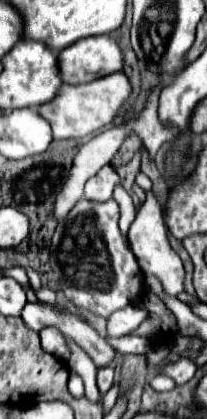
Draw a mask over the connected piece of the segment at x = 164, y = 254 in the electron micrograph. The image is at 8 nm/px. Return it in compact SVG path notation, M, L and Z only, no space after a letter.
M147 193L147 201L145 205L141 207L141 211L137 213L135 221L131 223L131 229L129 229L129 243L131 243L131 249L139 261L139 267L143 271L143 275L153 275L161 281L163 285L163 291L171 297L177 297L185 287L185 269L183 269L183 263L179 259L179 255L171 249L169 241L167 241L167 233L165 233L165 223L163 223L163 213L161 213L161 207L157 203L157 199L153 197L153 193Z

